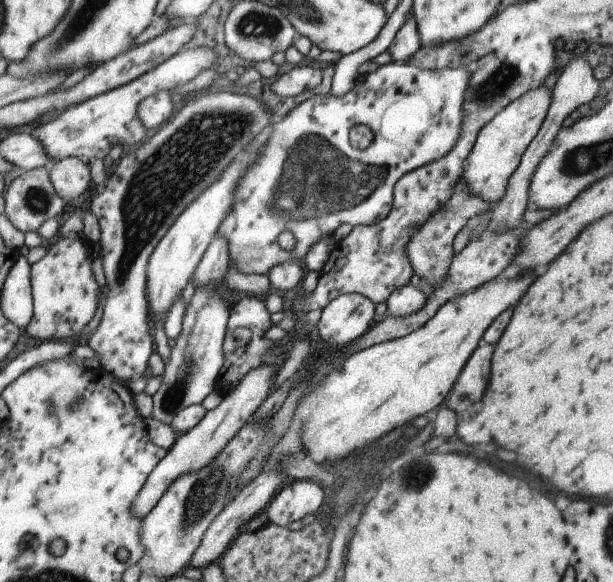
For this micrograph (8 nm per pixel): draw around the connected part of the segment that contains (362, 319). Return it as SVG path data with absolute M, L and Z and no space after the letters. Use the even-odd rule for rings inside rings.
M359 292L341 294L322 310L317 322L319 338L331 346L348 345L374 324L375 305Z

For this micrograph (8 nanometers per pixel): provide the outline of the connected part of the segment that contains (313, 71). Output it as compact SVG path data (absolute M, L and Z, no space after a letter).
M311 64L292 68L282 74L272 85L271 90L279 96L299 96L307 90L317 88L323 82L323 69Z

